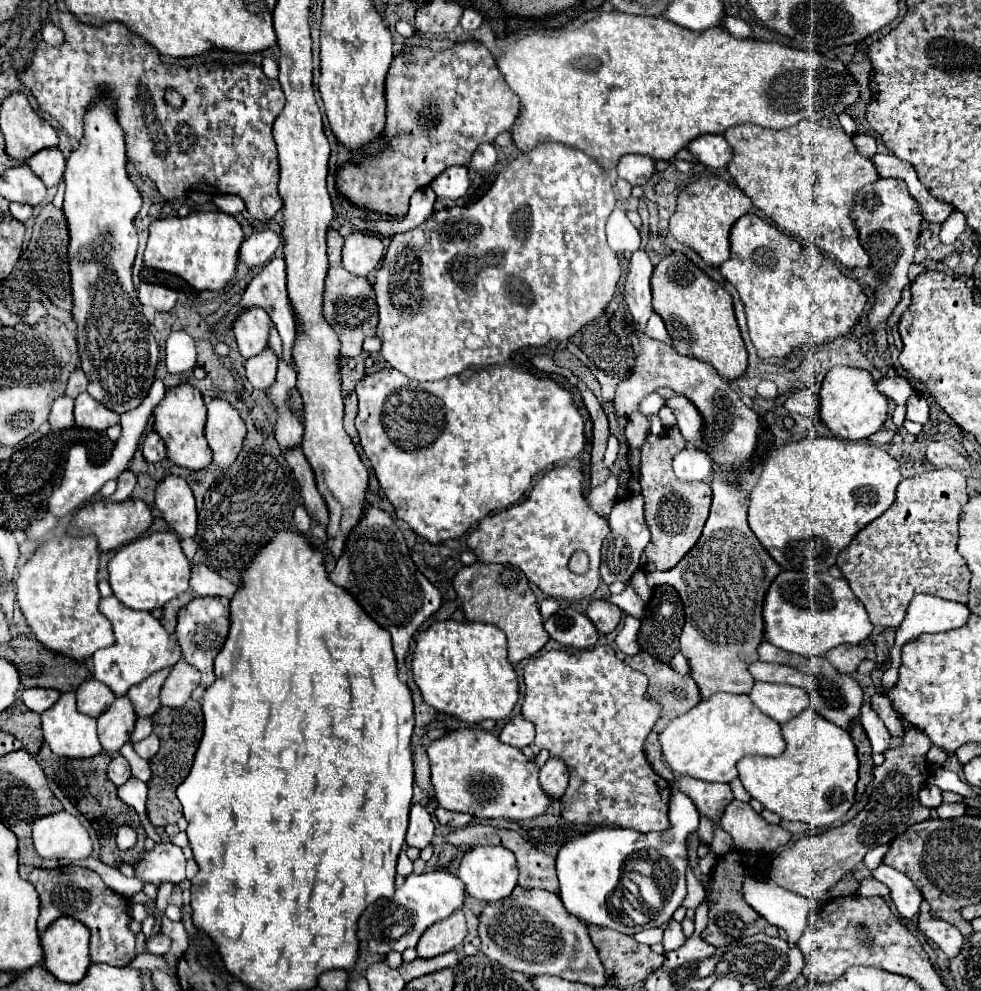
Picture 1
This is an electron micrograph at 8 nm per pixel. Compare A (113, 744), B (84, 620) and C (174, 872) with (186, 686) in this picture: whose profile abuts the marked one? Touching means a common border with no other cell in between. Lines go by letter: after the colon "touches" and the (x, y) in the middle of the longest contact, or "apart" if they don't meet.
A: apart
B: apart
C: apart

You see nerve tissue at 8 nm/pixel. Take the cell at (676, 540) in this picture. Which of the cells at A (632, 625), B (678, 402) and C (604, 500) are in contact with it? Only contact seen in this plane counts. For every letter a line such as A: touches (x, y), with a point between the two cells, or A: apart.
A: apart
B: touches (683, 435)
C: apart

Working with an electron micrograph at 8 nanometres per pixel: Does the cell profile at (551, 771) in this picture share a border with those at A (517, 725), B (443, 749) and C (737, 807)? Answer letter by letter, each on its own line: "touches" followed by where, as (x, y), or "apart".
A: apart
B: touches (541, 787)
C: apart

